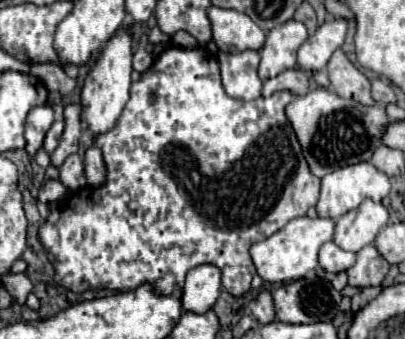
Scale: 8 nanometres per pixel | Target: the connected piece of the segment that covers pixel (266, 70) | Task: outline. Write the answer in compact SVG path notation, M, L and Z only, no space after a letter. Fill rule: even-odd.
M289 20L273 28L259 50L261 56L259 78L261 80L275 78L283 70L295 68L297 48L305 42L305 38L307 38L307 28L297 20Z

